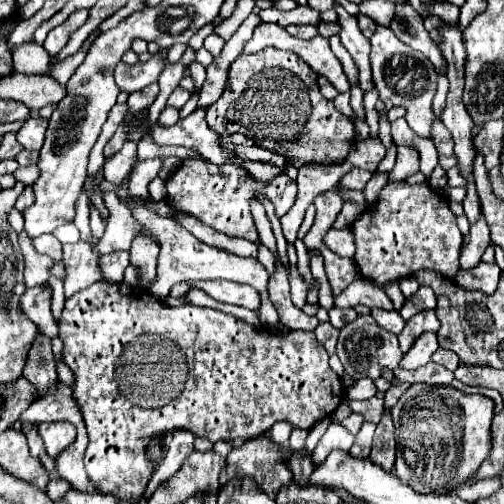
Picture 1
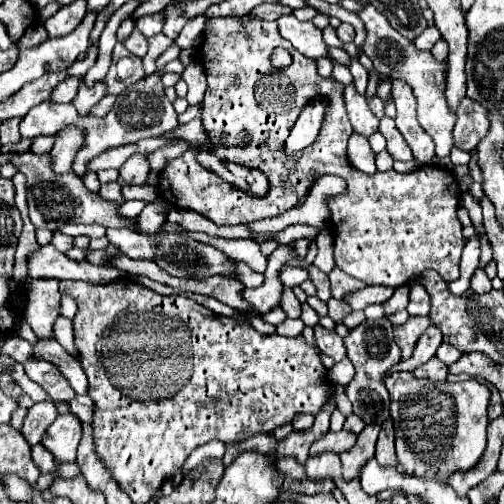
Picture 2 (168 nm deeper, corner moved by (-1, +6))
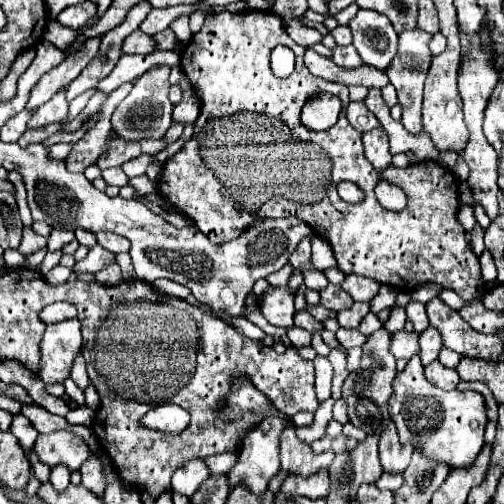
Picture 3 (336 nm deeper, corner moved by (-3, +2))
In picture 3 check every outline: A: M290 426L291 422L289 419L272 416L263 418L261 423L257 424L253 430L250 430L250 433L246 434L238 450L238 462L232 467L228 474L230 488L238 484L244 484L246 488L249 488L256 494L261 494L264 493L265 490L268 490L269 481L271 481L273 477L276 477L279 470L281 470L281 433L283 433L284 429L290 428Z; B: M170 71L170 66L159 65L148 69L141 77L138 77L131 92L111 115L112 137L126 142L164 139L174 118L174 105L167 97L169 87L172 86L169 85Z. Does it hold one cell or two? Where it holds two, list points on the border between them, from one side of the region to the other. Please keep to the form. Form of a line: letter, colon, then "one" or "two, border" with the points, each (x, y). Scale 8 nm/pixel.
A: one
B: one

